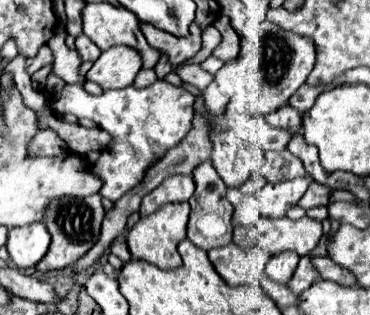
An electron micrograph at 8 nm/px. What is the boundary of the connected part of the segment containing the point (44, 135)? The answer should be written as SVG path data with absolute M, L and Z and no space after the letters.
M38 130L36 136L28 144L26 156L30 156L30 158L32 156L56 156L66 150L68 150L68 146L54 130Z

